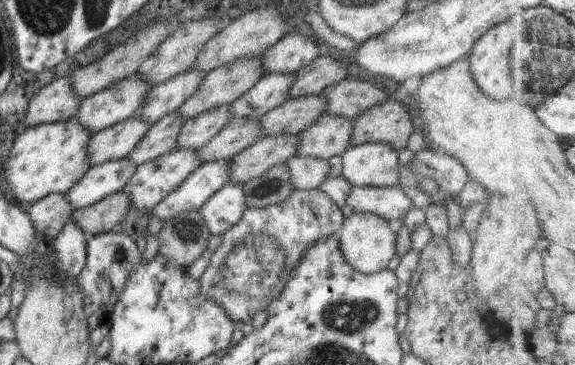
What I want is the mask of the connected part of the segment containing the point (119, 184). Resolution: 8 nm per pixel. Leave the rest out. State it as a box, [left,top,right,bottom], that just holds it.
[65,157,136,209]

